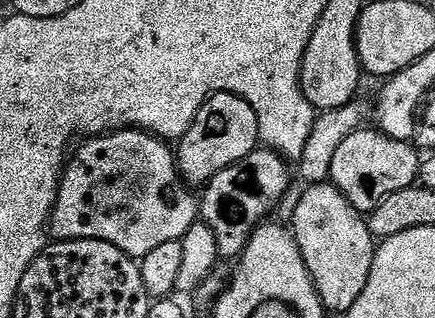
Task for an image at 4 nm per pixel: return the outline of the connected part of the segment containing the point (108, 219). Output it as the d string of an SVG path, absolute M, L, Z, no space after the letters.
M113 130L110 134L88 136L75 147L60 176L60 191L52 209L50 234L56 240L102 240L124 254L141 260L154 248L180 241L200 218L200 204L189 183L180 176L178 158L167 141L143 130Z

